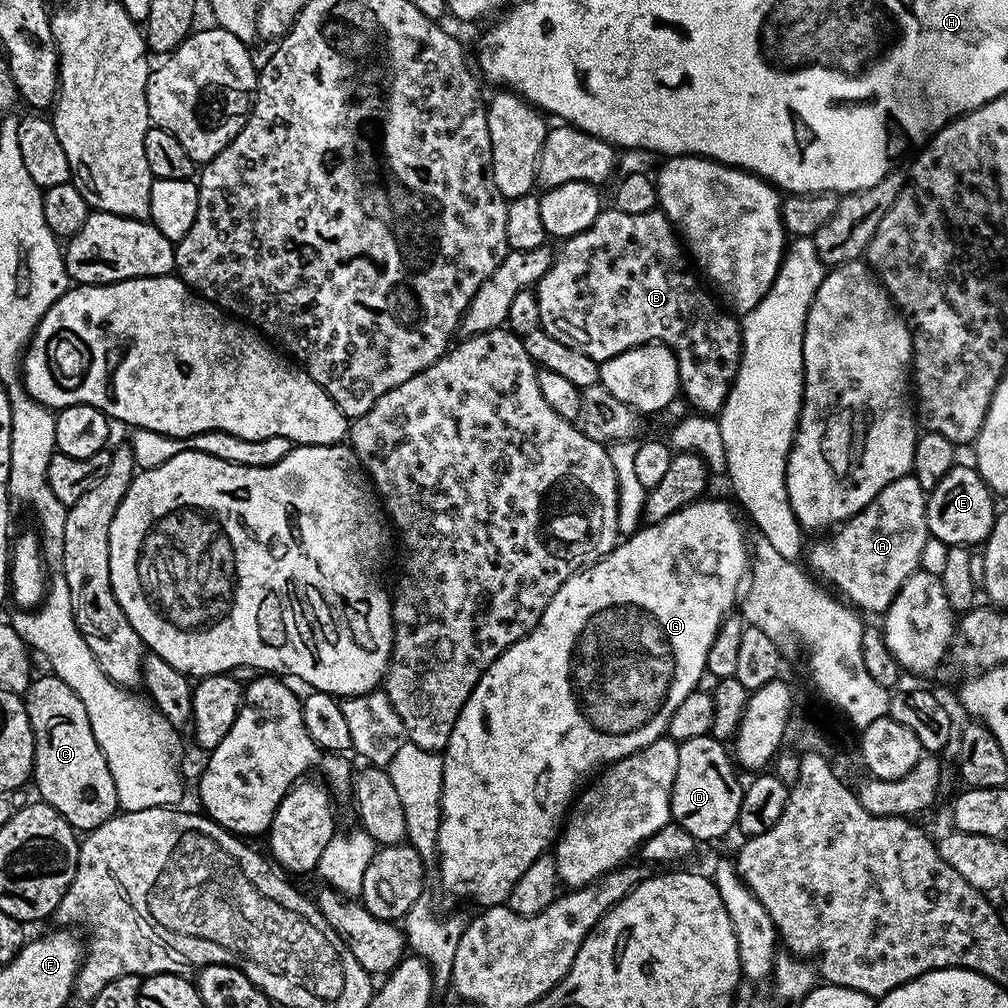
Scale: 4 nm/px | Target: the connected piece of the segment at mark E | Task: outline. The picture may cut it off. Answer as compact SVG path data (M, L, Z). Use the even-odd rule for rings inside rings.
M953 466L946 478L942 478L942 482L938 482L938 486L934 486L934 490L927 493L928 534L931 539L940 540L946 546L980 546L988 539L998 508L997 505L992 505L993 493L975 467L960 467Z

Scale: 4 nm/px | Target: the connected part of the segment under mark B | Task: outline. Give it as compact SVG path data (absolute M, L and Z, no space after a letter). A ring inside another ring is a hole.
M602 210L587 230L567 237L561 244L564 245L560 252L558 248L550 270L534 286L538 311L542 314L540 326L544 332L566 346L574 346L574 350L597 362L643 344L664 344L676 355L682 396L696 407L693 409L697 413L719 413L740 365L742 324L731 311L716 308L713 293L690 267L682 241L667 216L659 210L640 214Z

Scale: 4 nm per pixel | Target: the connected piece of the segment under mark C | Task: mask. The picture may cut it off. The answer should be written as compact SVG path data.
M45 674L33 679L22 699L36 739L32 776L40 791L39 799L58 810L72 828L84 834L93 832L102 822L117 815L118 805L110 766L106 766L98 738L90 730L90 718L86 706L82 706L82 698L62 678Z

